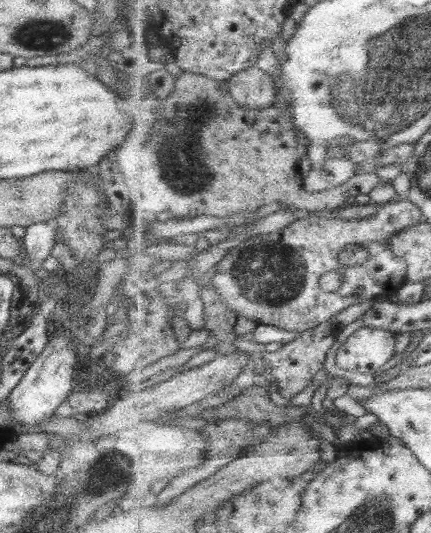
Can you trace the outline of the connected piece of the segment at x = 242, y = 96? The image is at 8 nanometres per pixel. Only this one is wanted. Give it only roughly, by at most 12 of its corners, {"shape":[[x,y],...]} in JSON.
{"shape":[[256,66],[227,82],[239,105],[268,109],[277,101],[273,76]]}

